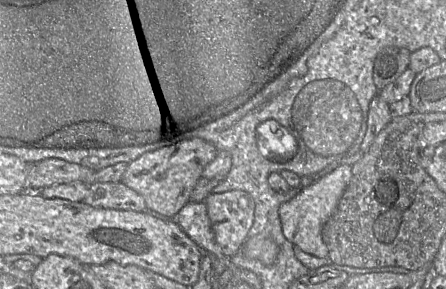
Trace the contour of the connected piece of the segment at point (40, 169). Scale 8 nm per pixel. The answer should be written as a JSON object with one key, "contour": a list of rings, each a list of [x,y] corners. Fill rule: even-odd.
{"contour":[[[58,158],[42,160],[30,166],[27,191],[40,192],[55,184],[80,181],[88,186],[95,183],[96,172],[76,163]]]}

